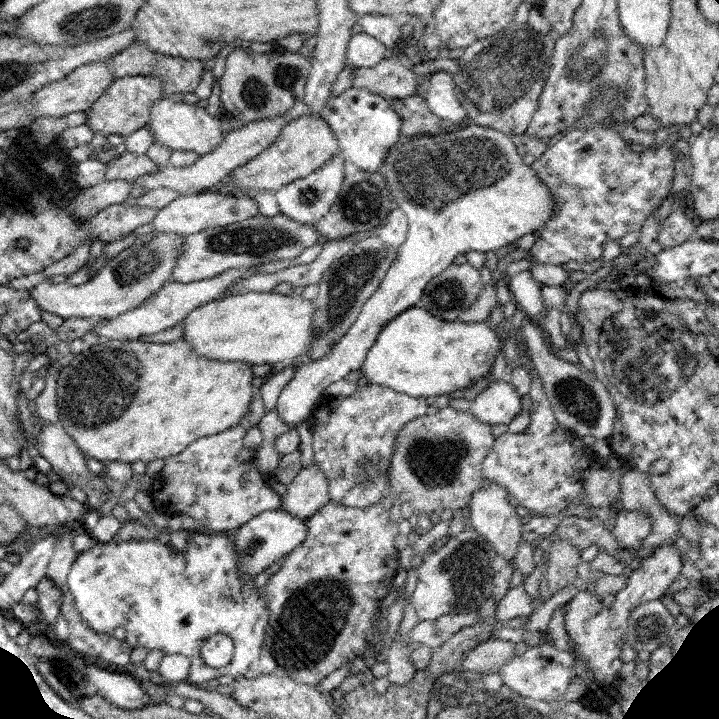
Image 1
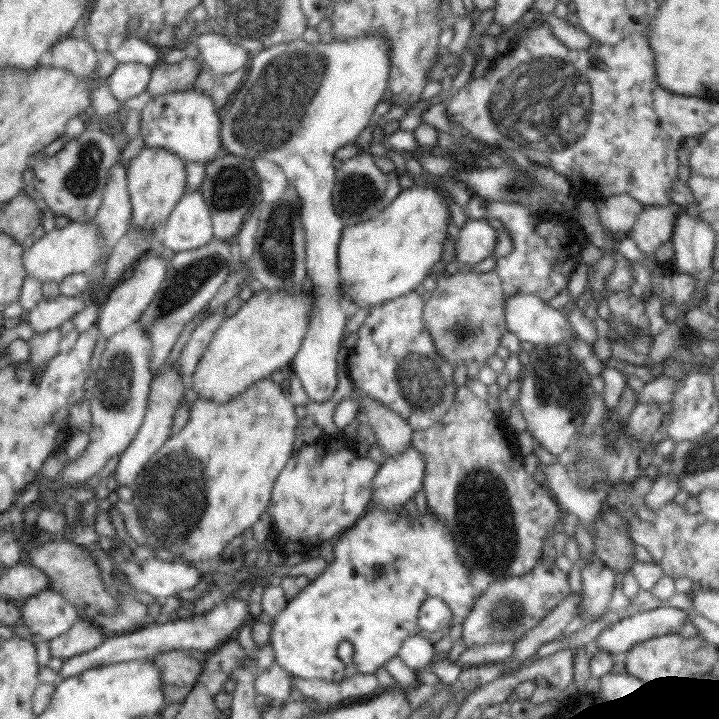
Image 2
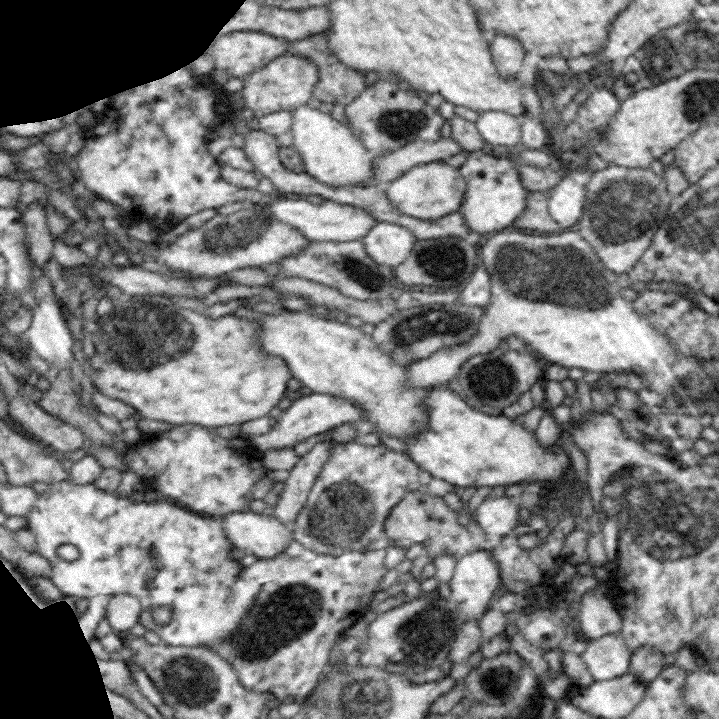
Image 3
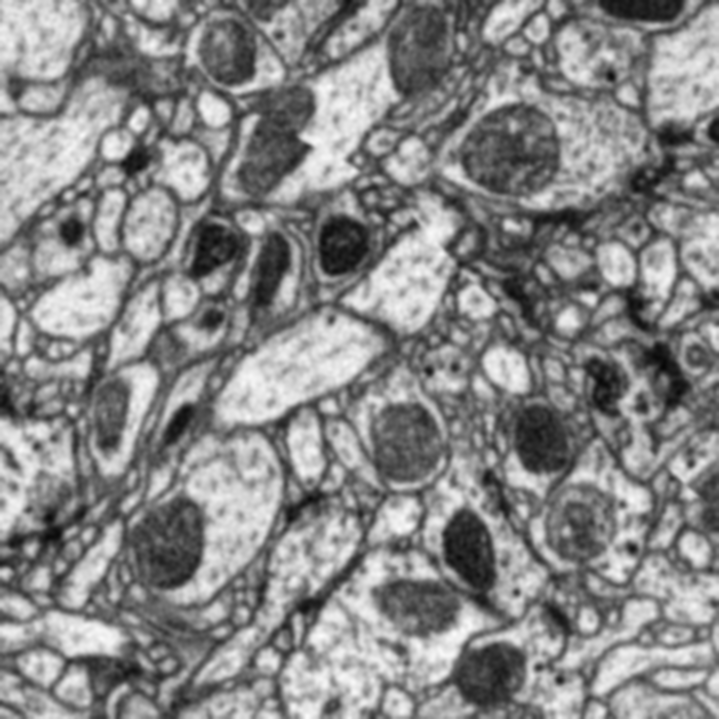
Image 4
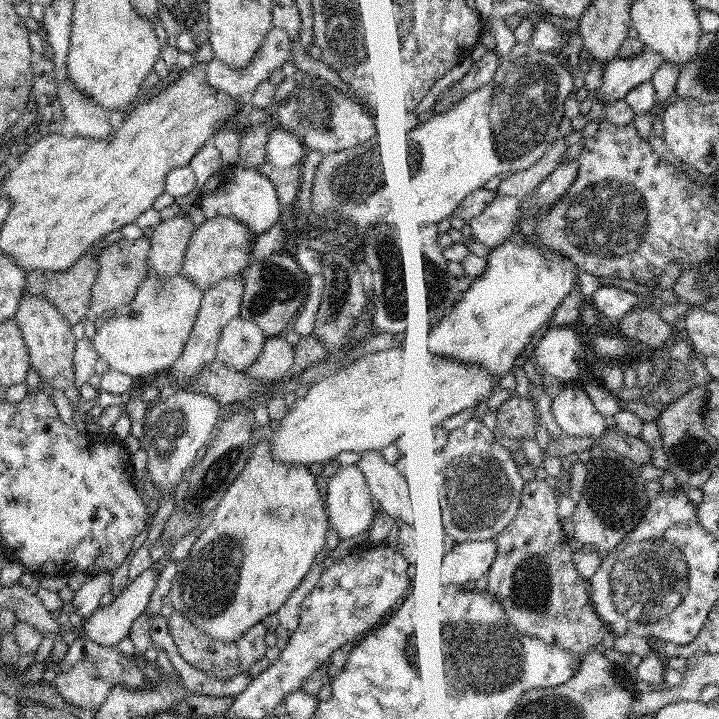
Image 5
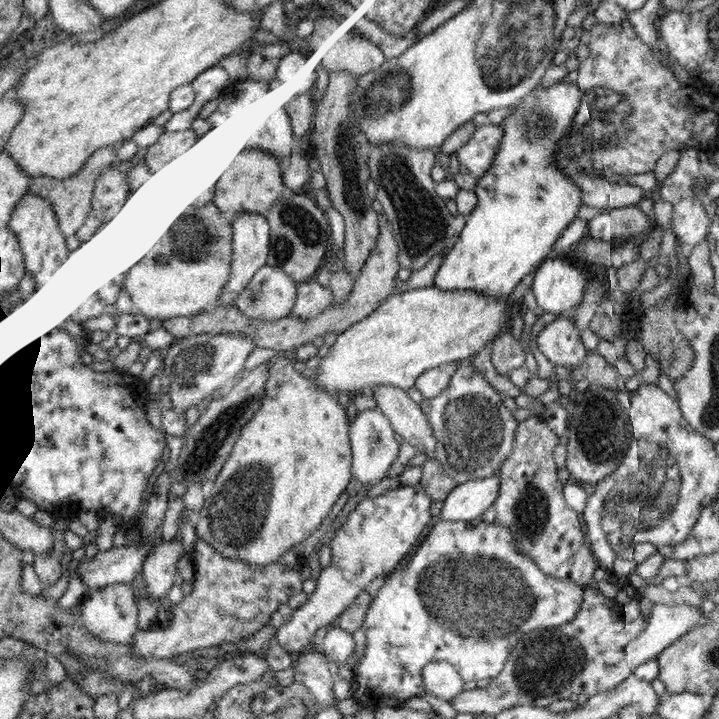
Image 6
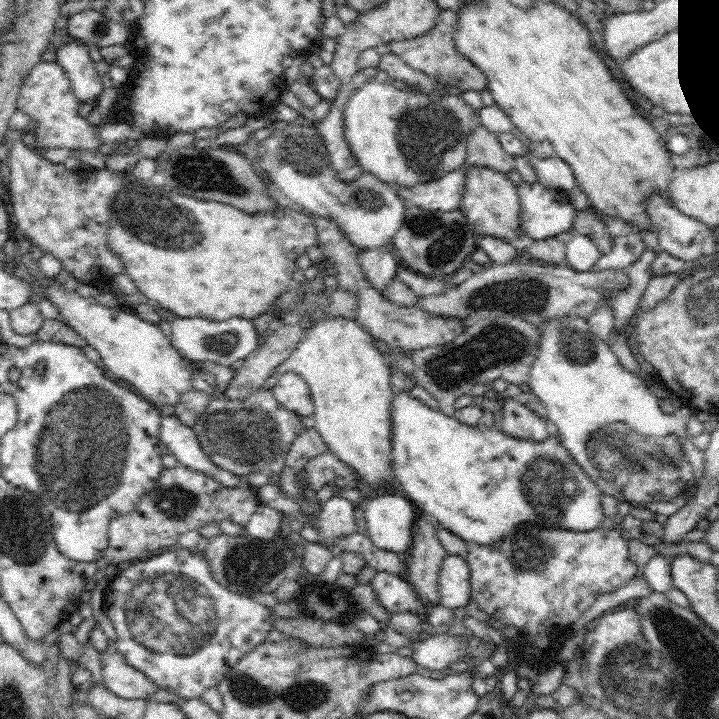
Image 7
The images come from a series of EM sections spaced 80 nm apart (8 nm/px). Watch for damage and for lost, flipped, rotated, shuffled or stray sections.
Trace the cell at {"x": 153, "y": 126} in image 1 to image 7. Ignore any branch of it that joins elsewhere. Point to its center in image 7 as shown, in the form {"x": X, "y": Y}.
{"x": 405, "y": 138}

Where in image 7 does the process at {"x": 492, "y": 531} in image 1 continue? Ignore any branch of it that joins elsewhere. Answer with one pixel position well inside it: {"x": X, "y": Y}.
{"x": 336, "y": 519}

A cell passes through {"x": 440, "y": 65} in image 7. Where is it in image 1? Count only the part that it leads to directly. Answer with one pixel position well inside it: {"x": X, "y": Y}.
{"x": 179, "y": 75}

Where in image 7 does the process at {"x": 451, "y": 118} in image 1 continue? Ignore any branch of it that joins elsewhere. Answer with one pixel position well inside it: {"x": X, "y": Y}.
{"x": 580, "y": 255}

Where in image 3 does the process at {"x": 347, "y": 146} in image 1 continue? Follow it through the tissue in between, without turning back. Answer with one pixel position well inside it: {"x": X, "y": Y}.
{"x": 496, "y": 196}

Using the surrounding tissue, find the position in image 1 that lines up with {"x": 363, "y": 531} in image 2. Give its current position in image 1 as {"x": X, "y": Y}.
{"x": 221, "y": 539}

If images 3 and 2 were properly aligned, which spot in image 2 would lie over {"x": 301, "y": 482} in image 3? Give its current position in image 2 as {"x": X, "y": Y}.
{"x": 372, "y": 406}

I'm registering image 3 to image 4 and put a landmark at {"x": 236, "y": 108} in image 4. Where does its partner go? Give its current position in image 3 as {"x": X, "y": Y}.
{"x": 580, "y": 223}

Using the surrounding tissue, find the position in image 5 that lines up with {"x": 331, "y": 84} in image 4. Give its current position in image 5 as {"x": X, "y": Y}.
{"x": 437, "y": 142}

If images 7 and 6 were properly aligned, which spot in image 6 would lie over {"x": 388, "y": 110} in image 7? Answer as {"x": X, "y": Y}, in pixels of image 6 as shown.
{"x": 161, "y": 272}

